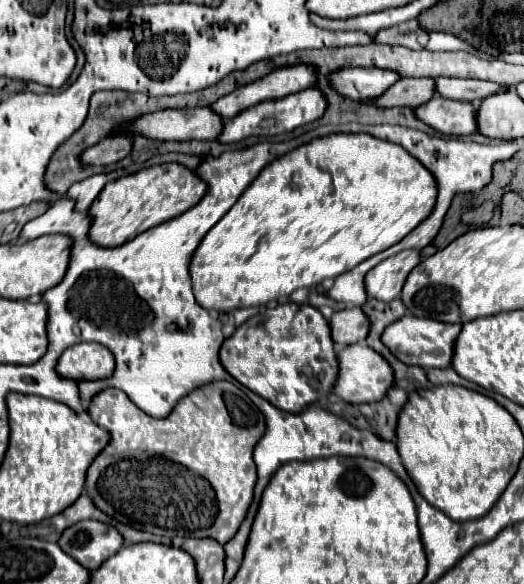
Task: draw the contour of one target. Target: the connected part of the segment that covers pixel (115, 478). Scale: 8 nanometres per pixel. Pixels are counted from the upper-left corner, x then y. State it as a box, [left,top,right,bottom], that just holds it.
[86,381,266,545]

